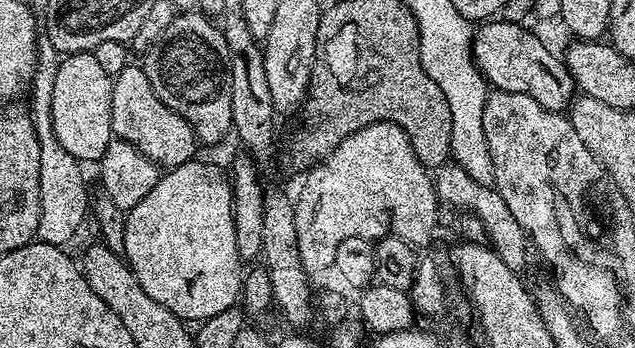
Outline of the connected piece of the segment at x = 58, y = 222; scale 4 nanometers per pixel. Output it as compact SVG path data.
M51 54L52 57L40 55L37 59L37 69L34 72L33 83L30 88L32 107L30 114L34 121L34 130L40 141L40 223L37 227L37 240L49 245L64 247L77 233L84 217L90 209L90 194L82 169L83 164L68 153L61 146L56 137L55 127L52 125L52 94L56 83L61 56Z

